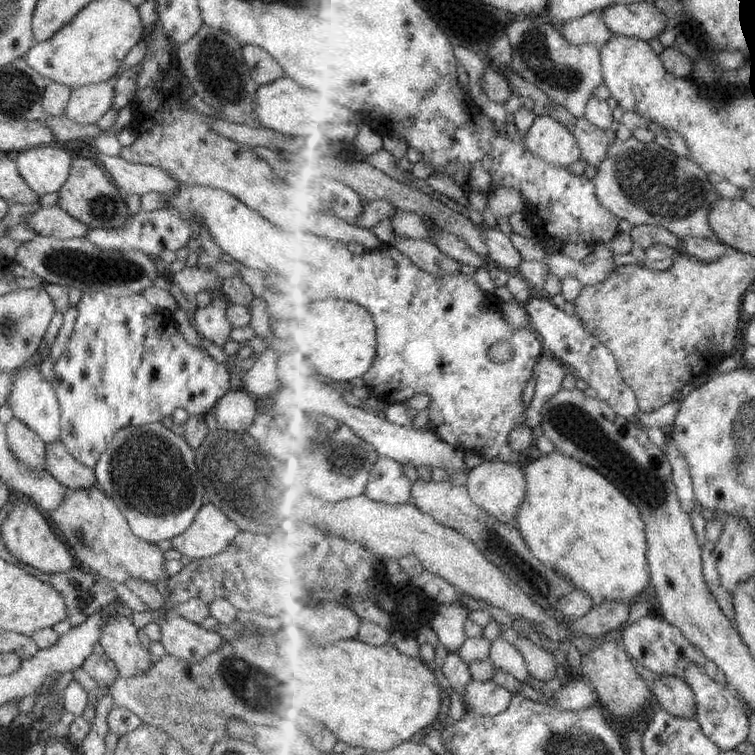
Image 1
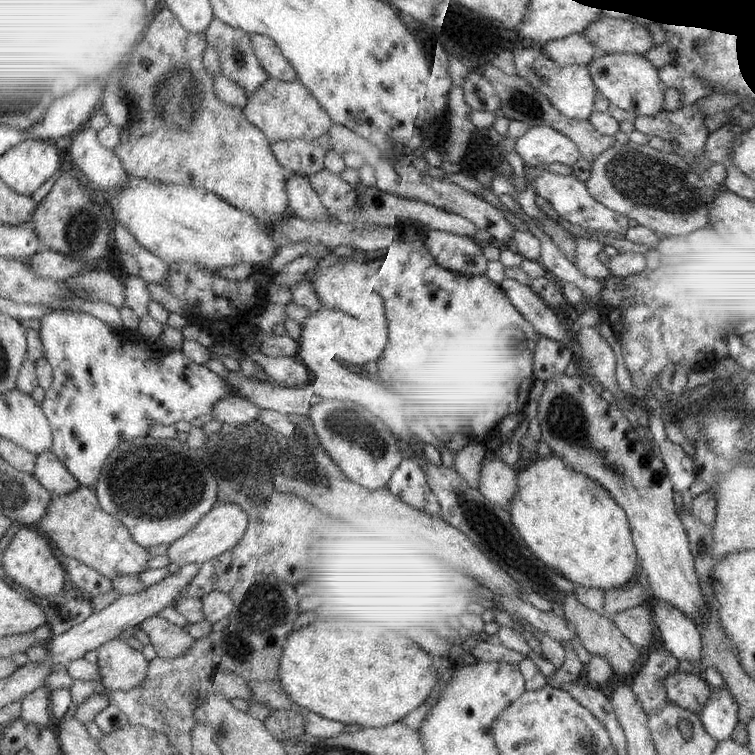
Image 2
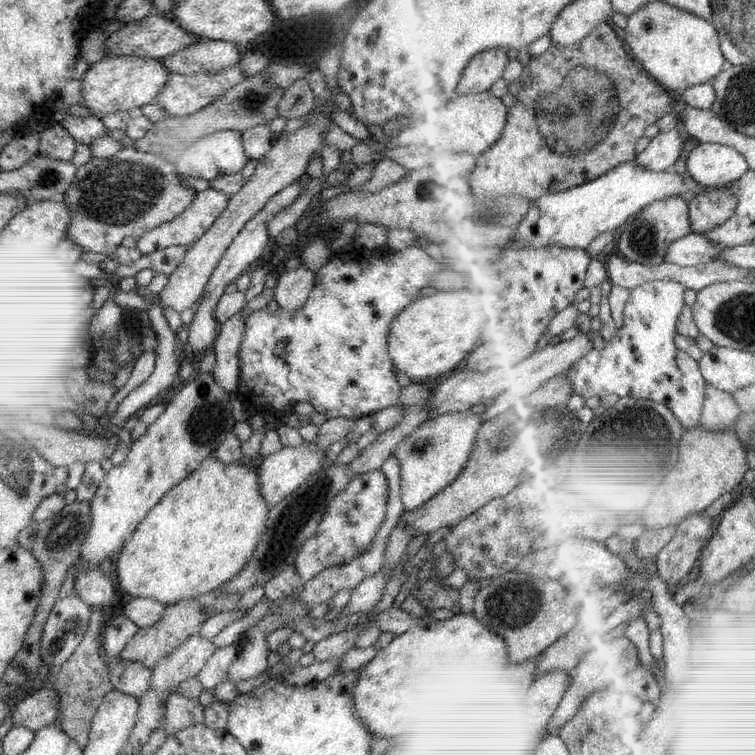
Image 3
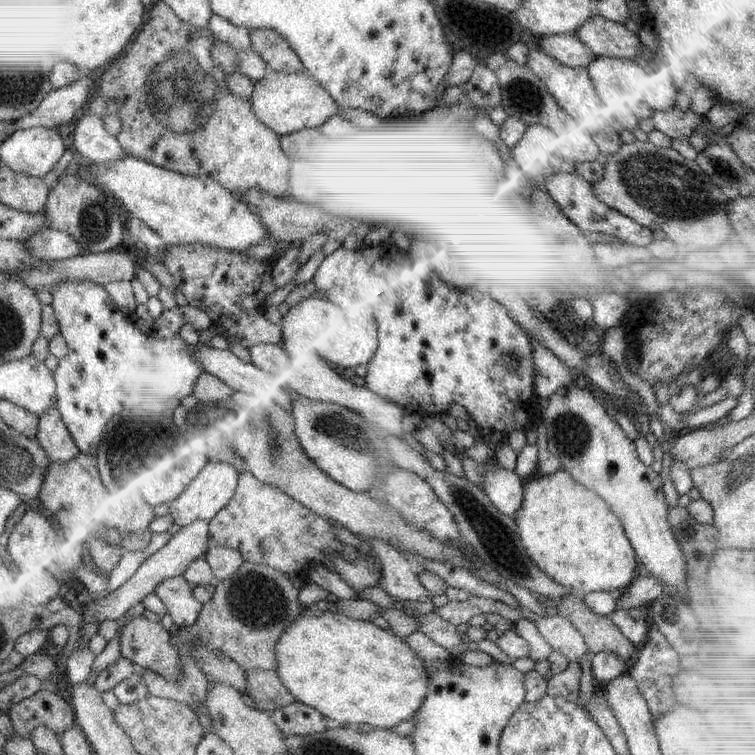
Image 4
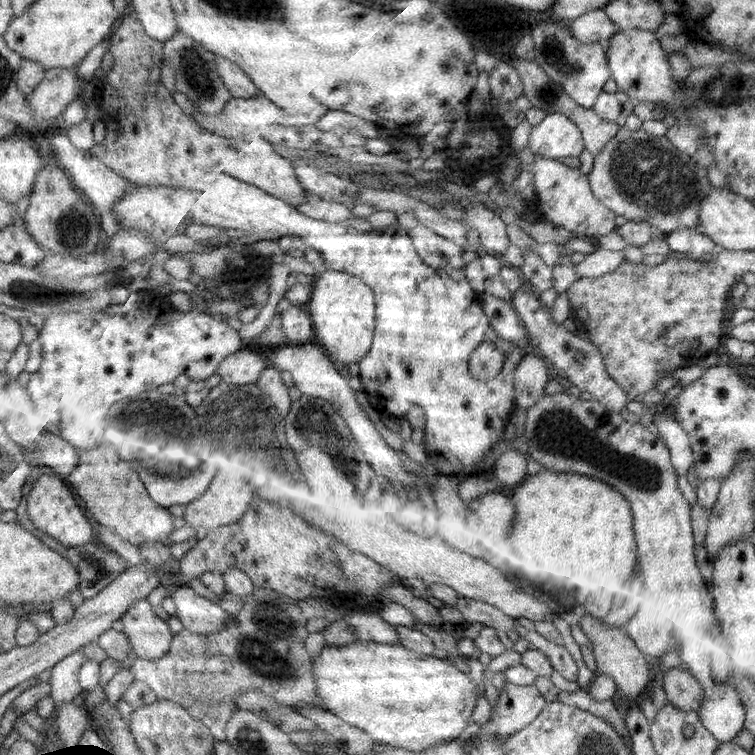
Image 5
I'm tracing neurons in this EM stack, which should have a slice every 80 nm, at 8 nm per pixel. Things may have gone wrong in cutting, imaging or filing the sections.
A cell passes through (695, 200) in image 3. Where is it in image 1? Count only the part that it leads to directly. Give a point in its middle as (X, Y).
(6, 178)

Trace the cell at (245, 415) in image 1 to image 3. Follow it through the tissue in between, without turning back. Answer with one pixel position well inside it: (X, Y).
(553, 392)

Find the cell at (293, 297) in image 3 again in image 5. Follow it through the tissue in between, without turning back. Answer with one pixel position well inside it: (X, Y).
(436, 253)

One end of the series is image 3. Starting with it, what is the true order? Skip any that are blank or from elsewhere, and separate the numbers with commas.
3, 4, 2, 5, 1

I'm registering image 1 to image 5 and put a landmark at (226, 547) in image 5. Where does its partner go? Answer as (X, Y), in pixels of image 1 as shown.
(209, 576)

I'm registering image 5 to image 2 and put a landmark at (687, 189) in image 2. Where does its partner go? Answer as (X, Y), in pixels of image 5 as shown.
(676, 179)

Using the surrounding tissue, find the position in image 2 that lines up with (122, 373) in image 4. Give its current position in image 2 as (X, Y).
(119, 401)

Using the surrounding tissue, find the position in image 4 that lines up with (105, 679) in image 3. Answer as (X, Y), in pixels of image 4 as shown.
(636, 664)

